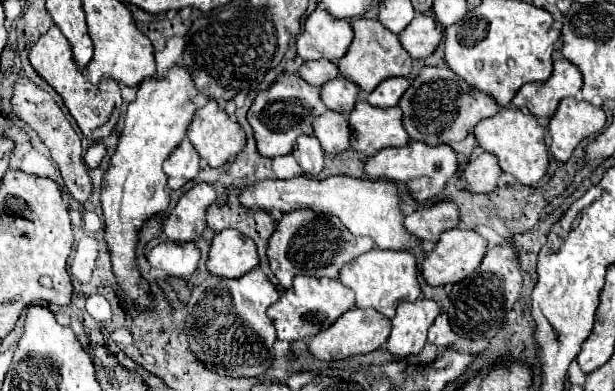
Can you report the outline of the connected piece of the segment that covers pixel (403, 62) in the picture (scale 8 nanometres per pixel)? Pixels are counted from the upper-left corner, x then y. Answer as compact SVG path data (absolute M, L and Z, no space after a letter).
M354 18L350 24L354 30L354 40L352 40L346 56L338 60L338 68L344 78L358 84L364 92L372 92L386 78L392 78L392 76L408 78L410 76L412 58L400 46L400 40L394 32L384 28L378 20L370 20L370 18Z

